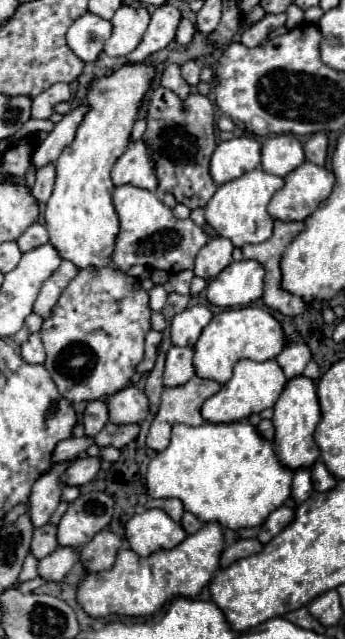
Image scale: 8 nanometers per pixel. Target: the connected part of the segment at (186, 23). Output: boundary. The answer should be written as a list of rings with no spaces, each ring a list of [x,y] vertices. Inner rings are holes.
[[[181,19],[179,29],[177,29],[177,35],[175,35],[175,41],[177,41],[179,45],[191,45],[195,33],[197,33],[195,25],[193,25],[189,19]]]

